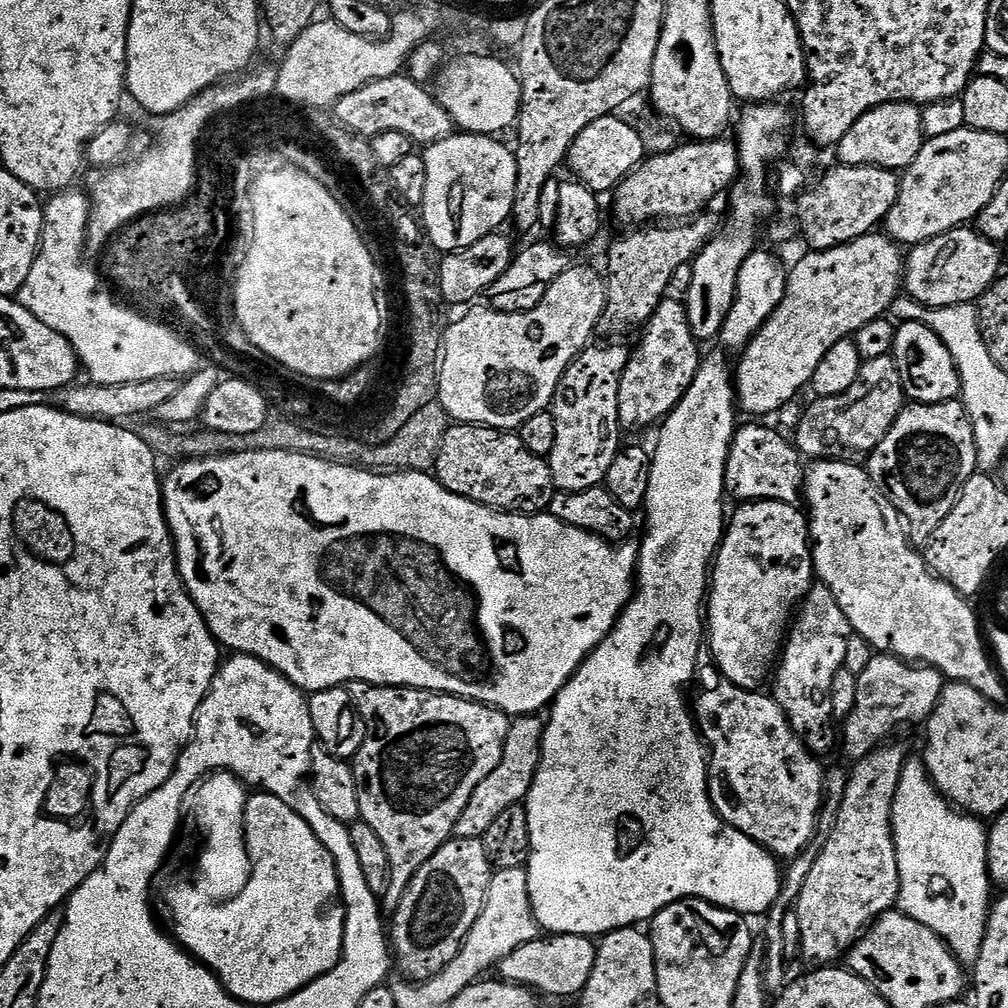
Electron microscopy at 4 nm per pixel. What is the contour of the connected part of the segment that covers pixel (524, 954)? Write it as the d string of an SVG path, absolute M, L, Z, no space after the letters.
M552 934L547 938L526 942L526 946L518 946L514 954L507 956L498 965L498 976L501 980L520 984L538 994L545 992L548 996L579 997L594 970L596 950L597 945L593 937L578 934L562 934L561 936Z

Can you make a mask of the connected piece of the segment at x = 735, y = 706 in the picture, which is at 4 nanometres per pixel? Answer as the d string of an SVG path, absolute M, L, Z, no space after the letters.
M702 654L696 663L700 701L694 704L694 719L706 741L708 757L708 793L717 814L729 828L737 828L777 858L793 858L810 843L816 833L822 801L825 799L826 768L807 748L790 726L779 702L752 688L739 688L720 675L711 655Z

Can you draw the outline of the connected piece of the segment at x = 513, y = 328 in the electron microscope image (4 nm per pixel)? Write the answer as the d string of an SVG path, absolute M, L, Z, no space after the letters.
M570 266L569 268L564 271L564 273L556 279L553 284L549 284L547 288L543 289L542 295L540 300L538 301L535 306L531 308L529 312L495 312L493 308L490 306L484 306L484 308L476 308L473 307L471 310L473 312L468 312L465 314L464 317L461 318L457 324L452 324L449 326L447 325L446 331L443 333L443 349L442 349L442 359L439 362L439 397L438 403L444 407L449 417L453 421L462 423L462 424L478 424L485 428L502 428L505 430L519 430L522 425L526 422L526 418L534 418L534 414L538 414L539 412L545 411L551 405L552 399L554 398L554 394L556 393L556 387L560 384L560 379L564 377L564 371L568 369L568 367L572 364L572 361L576 359L577 356L580 355L581 352L584 351L585 348L589 347L590 341L588 340L593 335L594 337L597 335L599 326L600 326L600 319L602 318L602 314L604 313L604 307L606 306L606 302L608 301L608 286L603 275L600 276L598 273L595 272L592 268L576 268L576 266Z

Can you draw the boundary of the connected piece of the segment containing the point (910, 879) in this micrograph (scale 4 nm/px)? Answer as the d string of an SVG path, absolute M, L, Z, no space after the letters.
M905 759L902 778L894 794L892 833L898 854L900 871L899 911L922 922L948 944L949 950L964 966L975 966L982 954L982 942L988 929L990 915L990 877L988 874L988 828L977 817L957 810L941 794L924 766L923 759Z

